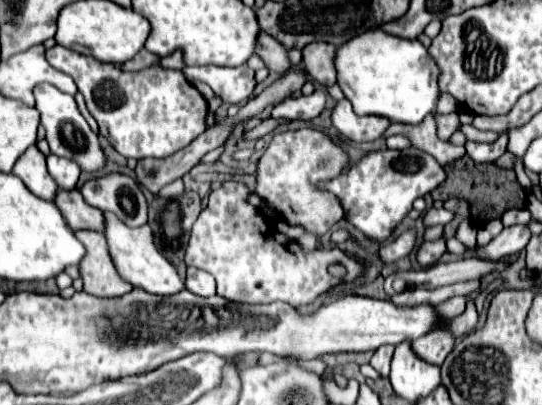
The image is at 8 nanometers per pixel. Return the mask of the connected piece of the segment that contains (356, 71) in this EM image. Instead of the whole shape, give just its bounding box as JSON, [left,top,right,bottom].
[337,31,441,125]

